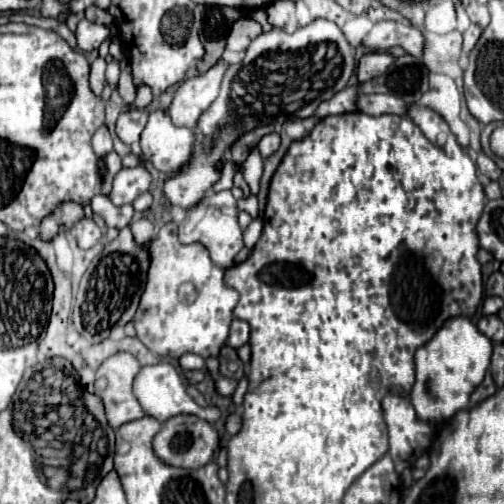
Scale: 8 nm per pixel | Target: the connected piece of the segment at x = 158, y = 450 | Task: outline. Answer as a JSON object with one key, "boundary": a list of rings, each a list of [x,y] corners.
{"boundary":[[[177,415],[177,417],[167,419],[161,431],[153,439],[155,455],[159,455],[159,459],[167,465],[183,467],[183,469],[197,469],[197,467],[207,465],[213,459],[217,447],[219,447],[217,431],[207,421],[195,415]]]}

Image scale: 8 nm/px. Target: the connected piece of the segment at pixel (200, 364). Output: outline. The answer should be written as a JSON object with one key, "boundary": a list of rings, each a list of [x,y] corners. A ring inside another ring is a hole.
{"boundary":[[[187,353],[187,355],[183,355],[183,357],[179,359],[179,365],[181,365],[181,369],[191,371],[191,369],[203,369],[203,367],[205,367],[205,361],[203,361],[199,355]]]}

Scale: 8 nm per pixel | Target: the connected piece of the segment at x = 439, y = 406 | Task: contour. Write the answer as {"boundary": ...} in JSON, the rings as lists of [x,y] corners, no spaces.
{"boundary":[[[467,317],[447,319],[429,343],[415,351],[417,379],[411,389],[411,403],[417,417],[429,423],[441,423],[461,409],[469,409],[469,395],[483,381],[491,361],[493,345],[477,325]]]}

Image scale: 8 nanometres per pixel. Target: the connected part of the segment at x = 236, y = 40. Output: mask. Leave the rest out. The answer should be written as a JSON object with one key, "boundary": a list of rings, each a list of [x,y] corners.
{"boundary":[[[241,17],[237,21],[233,21],[231,25],[231,31],[227,35],[227,49],[229,51],[245,51],[249,47],[249,43],[259,37],[263,31],[261,31],[261,25],[251,19],[251,17]]]}

